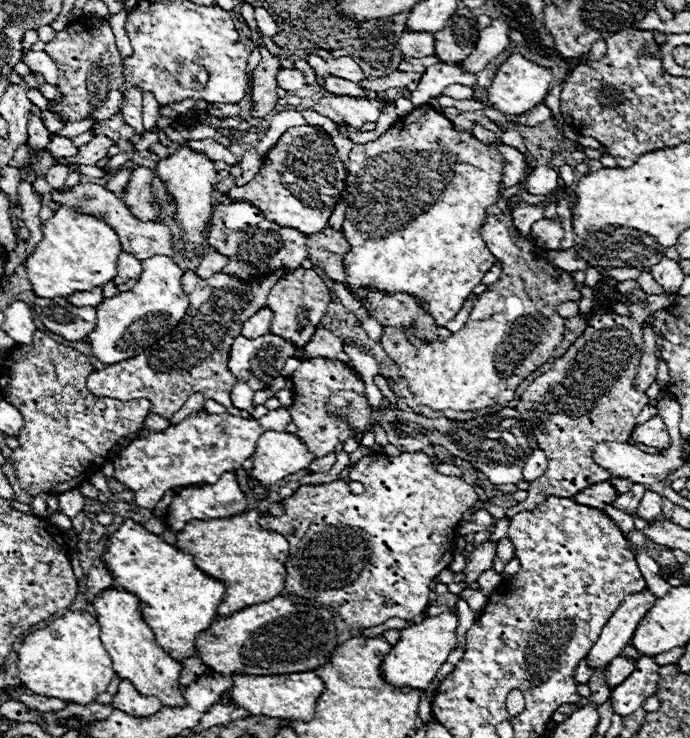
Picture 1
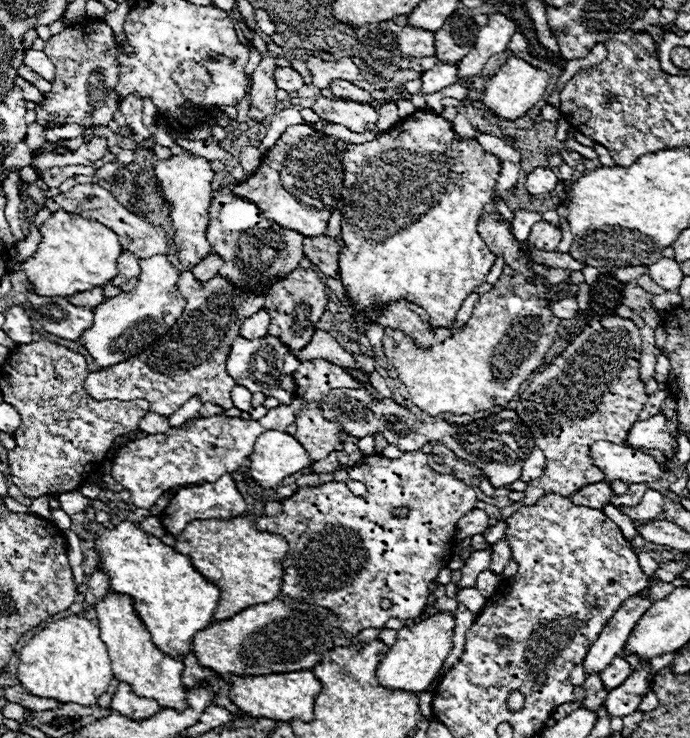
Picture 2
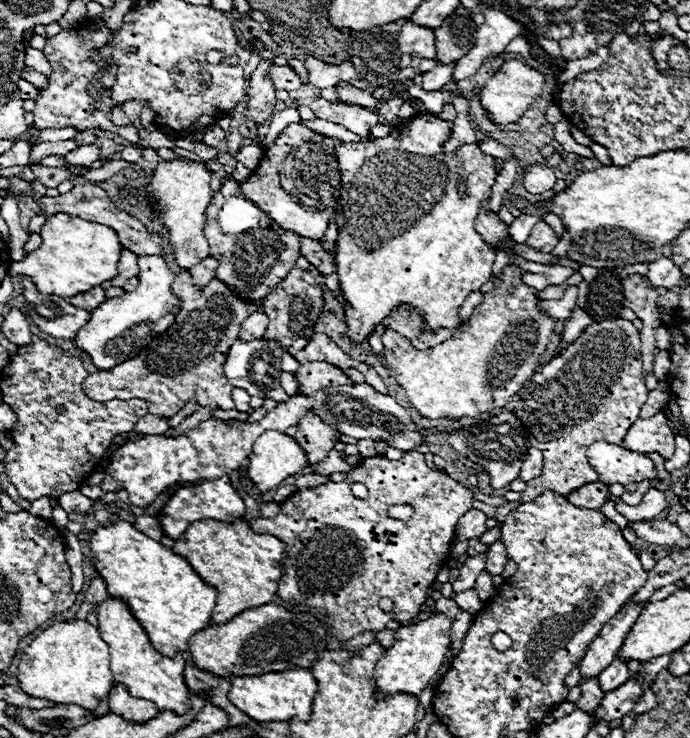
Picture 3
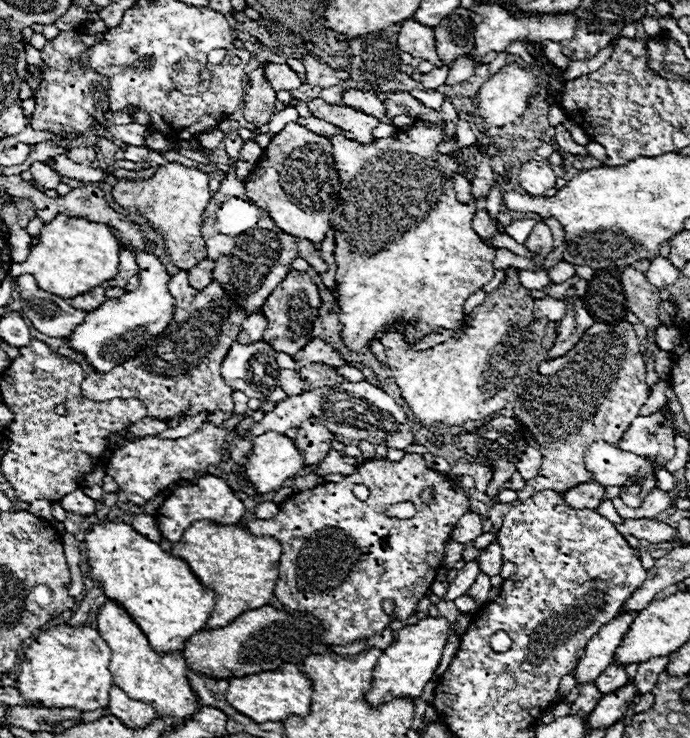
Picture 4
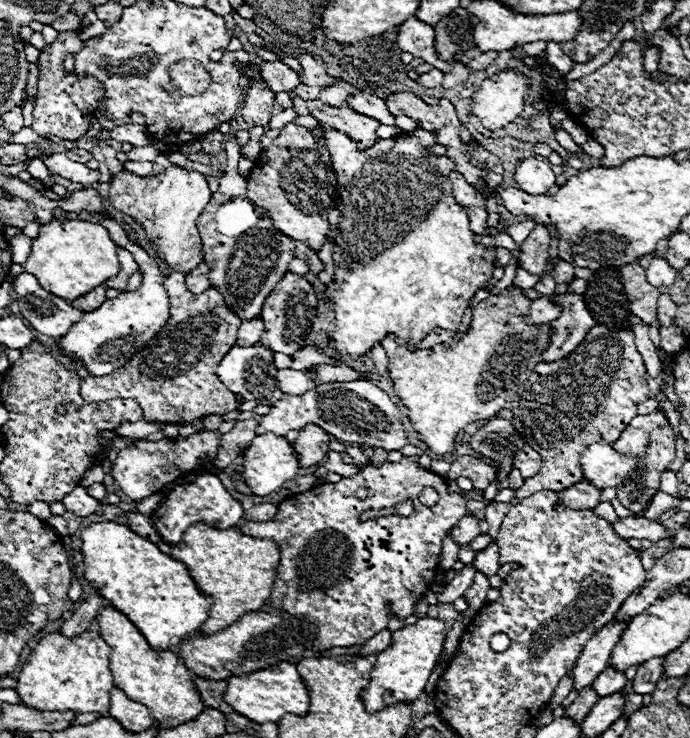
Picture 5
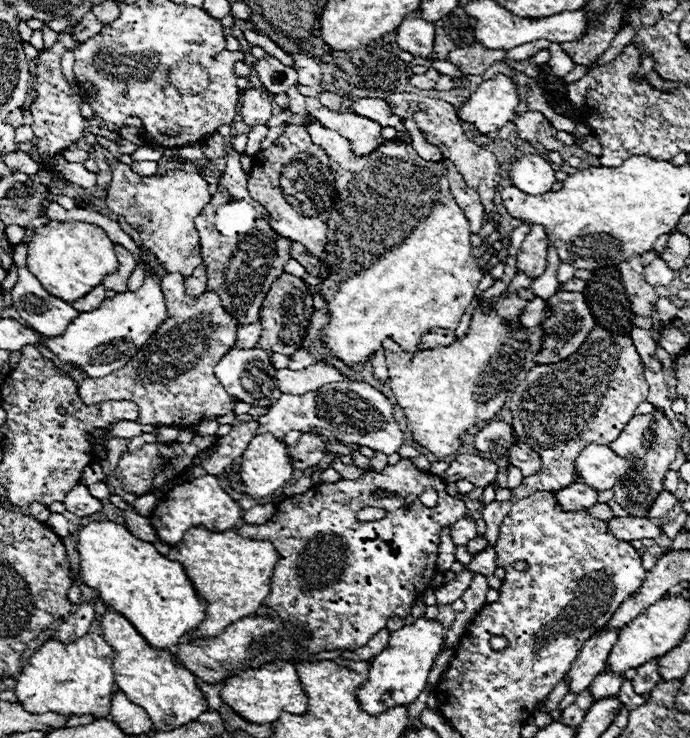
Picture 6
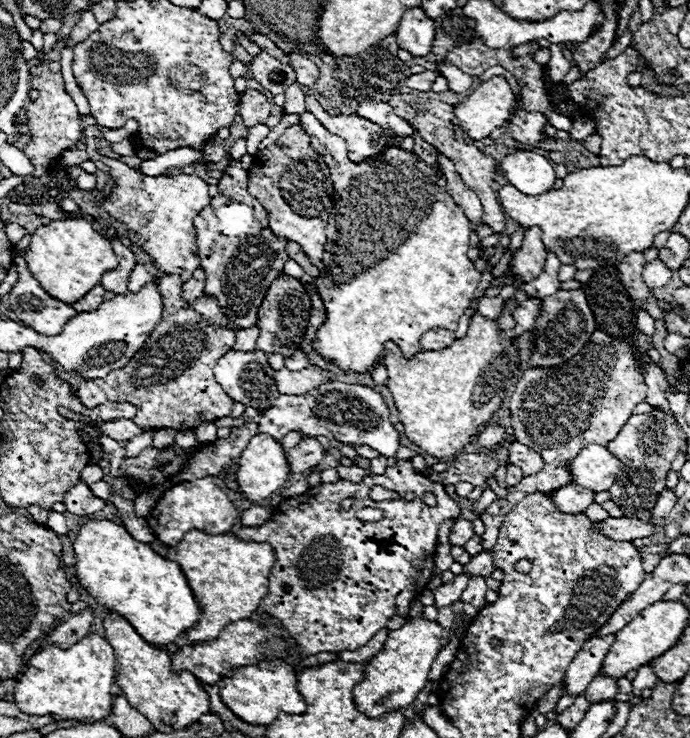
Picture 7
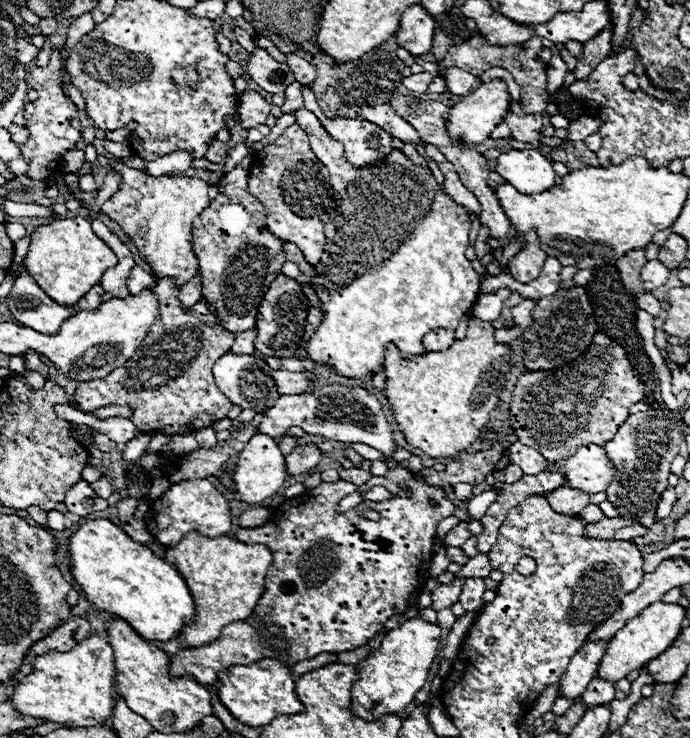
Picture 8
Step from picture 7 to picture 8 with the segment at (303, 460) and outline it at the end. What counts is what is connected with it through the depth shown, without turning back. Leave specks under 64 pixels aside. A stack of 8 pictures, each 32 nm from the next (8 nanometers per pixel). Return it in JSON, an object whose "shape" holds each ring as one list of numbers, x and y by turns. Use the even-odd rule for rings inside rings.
{"shape":[[310,442,310,444,304,444,304,446,296,446,288,456,286,456,286,464,288,464,288,472,292,476,296,474,304,474,308,470,312,470,322,458,322,452,320,448]]}

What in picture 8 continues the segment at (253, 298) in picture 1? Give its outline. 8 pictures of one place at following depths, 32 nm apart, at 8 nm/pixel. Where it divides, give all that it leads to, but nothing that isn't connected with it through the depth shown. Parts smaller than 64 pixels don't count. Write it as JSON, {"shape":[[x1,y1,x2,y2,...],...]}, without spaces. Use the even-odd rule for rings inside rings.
{"shape":[[172,278,158,280,154,292,160,302,160,318,150,328,144,344,122,368,116,368,106,378,80,382,74,400,84,412,92,412,106,404,128,404,134,408,130,420,146,434,190,434,192,430,226,418,232,408,232,402,214,382,212,366,232,348,234,334,218,328,220,322,216,318,216,308,204,298,188,310,182,308,178,300,180,286,176,286]]}

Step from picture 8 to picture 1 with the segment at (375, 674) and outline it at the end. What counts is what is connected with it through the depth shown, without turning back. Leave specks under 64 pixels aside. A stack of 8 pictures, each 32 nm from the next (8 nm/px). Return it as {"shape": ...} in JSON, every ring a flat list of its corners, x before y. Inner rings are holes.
{"shape":[[454,612,430,616,420,624,402,628,400,640,394,644,392,654,388,654,388,660,384,660,384,678,396,686,426,690,428,684,434,680,436,672,446,662,448,654,456,650,456,628,458,628,458,616]]}

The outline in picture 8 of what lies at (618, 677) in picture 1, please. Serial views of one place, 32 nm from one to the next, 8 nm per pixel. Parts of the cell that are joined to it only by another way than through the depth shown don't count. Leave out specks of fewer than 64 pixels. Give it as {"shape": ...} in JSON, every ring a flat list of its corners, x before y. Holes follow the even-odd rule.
{"shape":[[596,678,596,680,592,680,592,684,588,684,588,688,582,692,582,700,584,700,584,704,588,704,588,708,592,708,592,706,596,706,596,704,610,704,610,702,614,700,614,694,616,694,614,682]]}

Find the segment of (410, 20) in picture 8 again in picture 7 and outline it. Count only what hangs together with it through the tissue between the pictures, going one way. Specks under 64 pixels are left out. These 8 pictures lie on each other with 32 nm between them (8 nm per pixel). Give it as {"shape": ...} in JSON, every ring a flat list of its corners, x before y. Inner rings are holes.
{"shape":[[412,8,412,12,406,12,404,20,400,20,396,38,402,50,412,56,426,56,434,42,434,22,424,16,422,8]]}

